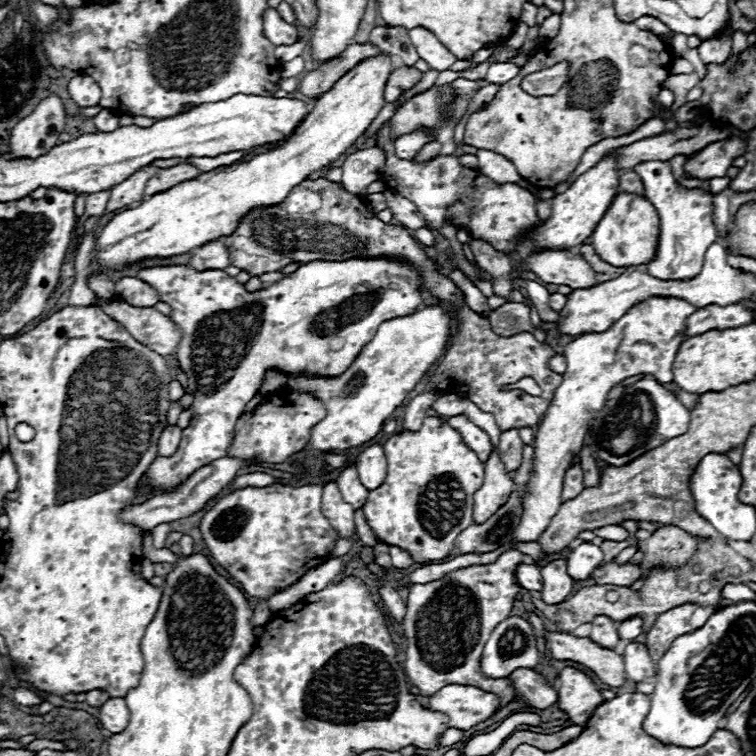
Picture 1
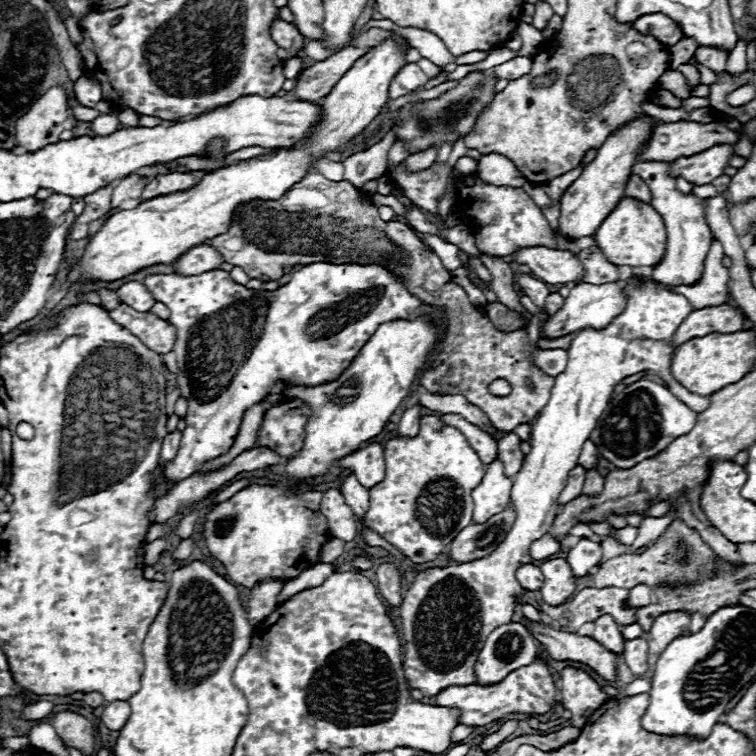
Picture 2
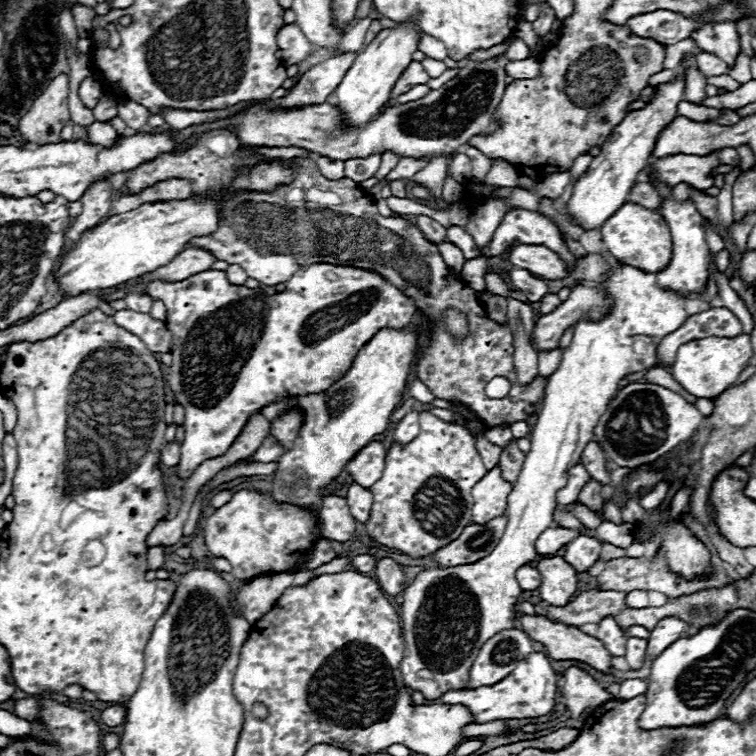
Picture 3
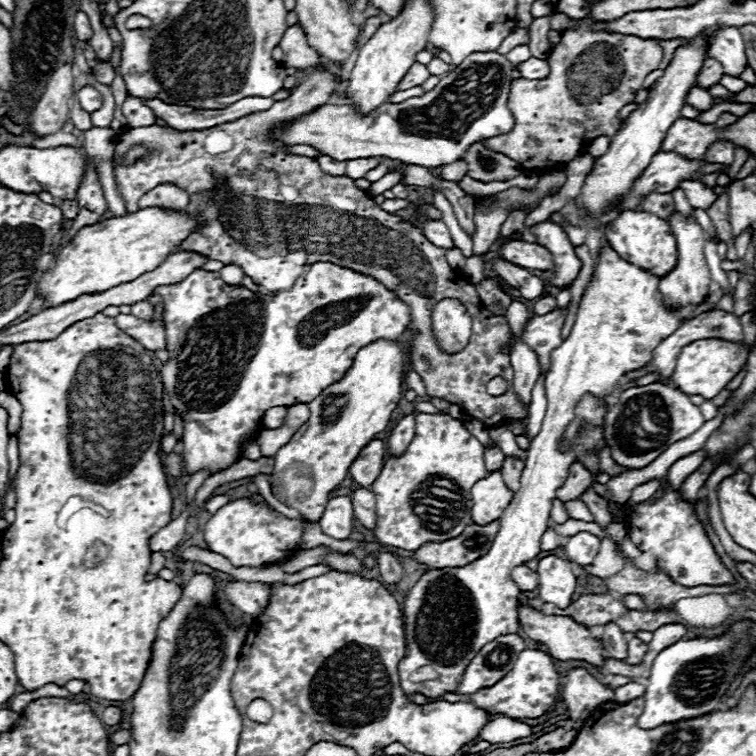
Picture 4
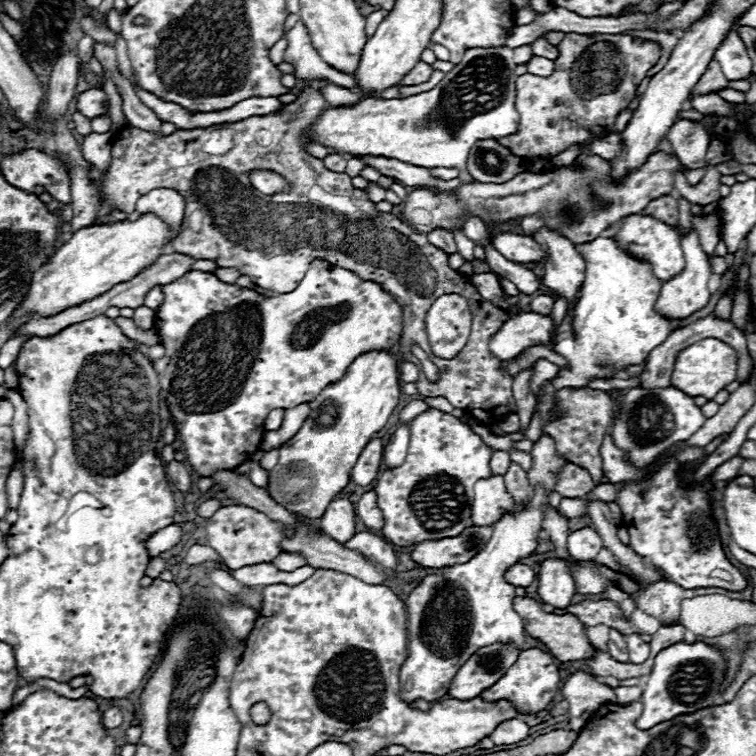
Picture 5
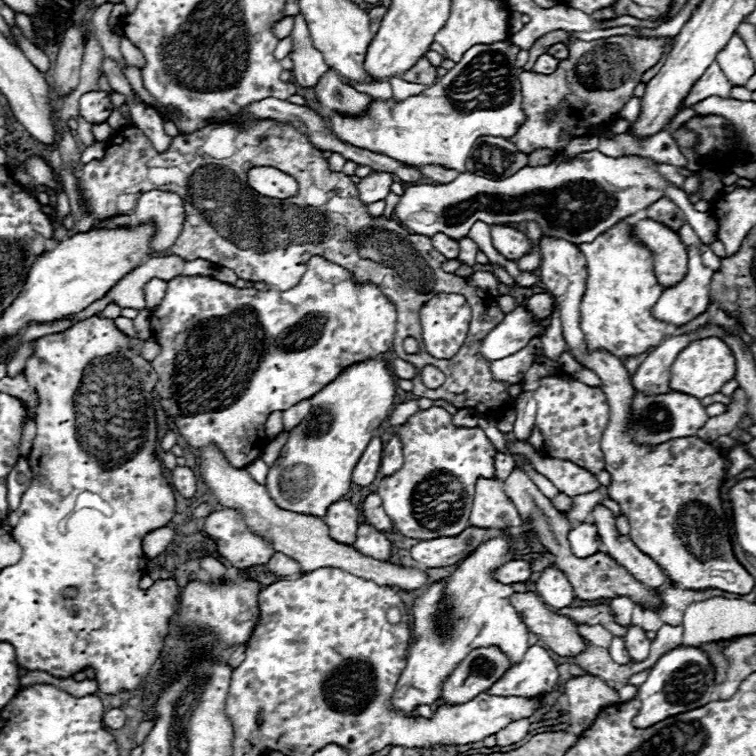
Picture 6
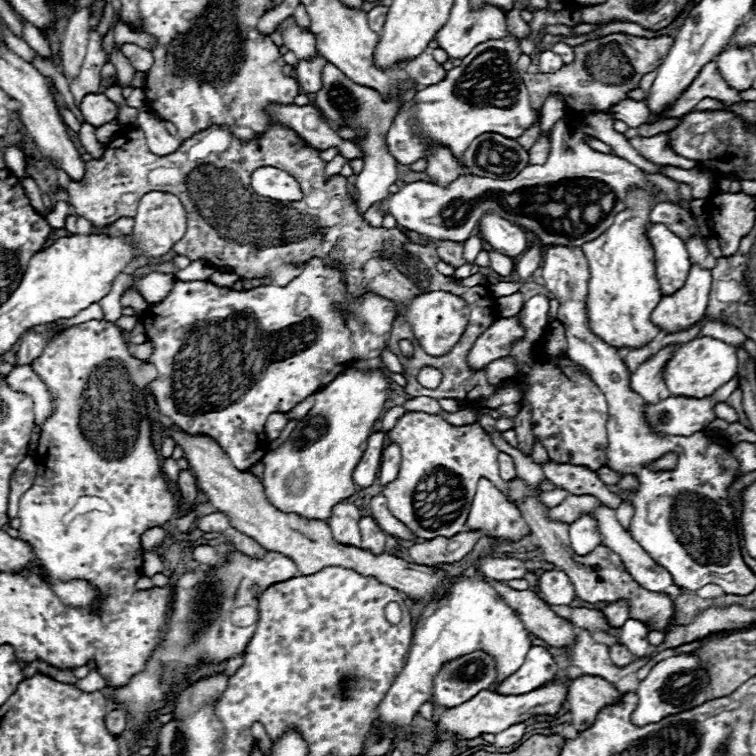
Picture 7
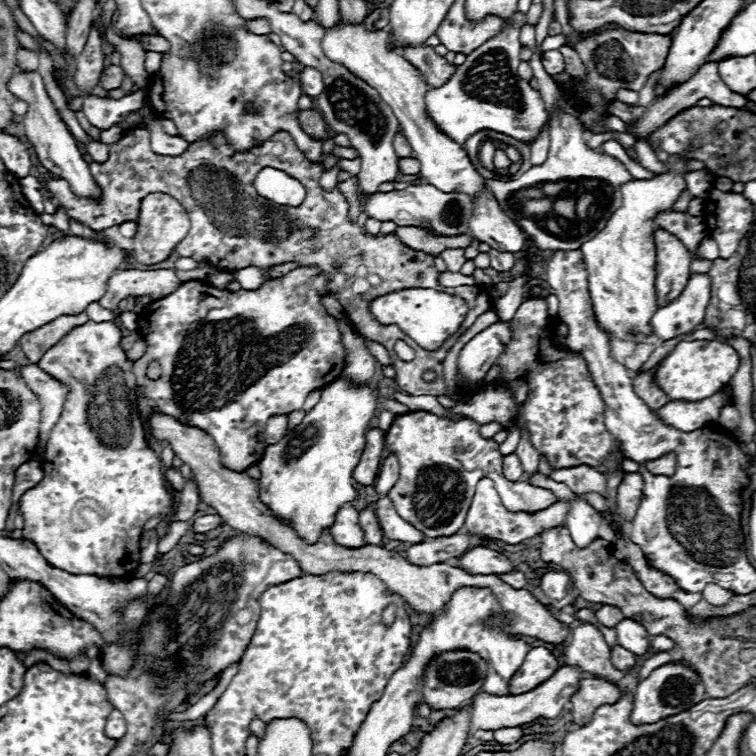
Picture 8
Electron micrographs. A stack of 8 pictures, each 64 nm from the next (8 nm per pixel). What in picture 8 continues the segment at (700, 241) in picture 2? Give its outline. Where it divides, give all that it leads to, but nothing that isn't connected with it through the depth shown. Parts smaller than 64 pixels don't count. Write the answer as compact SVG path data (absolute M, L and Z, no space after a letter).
M708 274L690 276L678 300L654 312L650 320L654 336L660 340L670 340L696 330L696 326L702 324L706 306L710 302L710 286L712 282Z

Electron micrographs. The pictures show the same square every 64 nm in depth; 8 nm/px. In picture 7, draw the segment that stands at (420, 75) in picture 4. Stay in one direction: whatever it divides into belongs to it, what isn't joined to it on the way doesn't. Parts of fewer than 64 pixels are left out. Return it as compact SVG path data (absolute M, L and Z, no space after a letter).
M426 50L422 52L420 56L416 56L414 60L410 60L404 70L408 72L408 76L412 76L418 84L422 86L432 86L432 84L438 84L440 80L444 80L446 76L446 70L442 64L438 64L434 60L434 56Z

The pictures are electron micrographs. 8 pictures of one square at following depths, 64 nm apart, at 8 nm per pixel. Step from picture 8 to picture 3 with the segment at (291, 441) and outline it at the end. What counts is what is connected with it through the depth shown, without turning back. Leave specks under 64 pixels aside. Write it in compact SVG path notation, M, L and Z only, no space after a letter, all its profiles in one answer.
M380 330L360 352L356 354L352 368L344 374L342 380L328 386L320 394L298 398L298 404L304 408L306 418L304 424L294 440L294 446L290 450L284 450L284 454L278 460L278 470L272 480L272 494L278 502L296 504L304 510L320 512L322 504L322 490L330 486L334 478L340 476L342 468L368 444L376 434L382 434L390 422L392 412L396 410L398 402L402 402L406 394L406 382L410 374L410 362L412 354L416 350L416 334L410 330Z

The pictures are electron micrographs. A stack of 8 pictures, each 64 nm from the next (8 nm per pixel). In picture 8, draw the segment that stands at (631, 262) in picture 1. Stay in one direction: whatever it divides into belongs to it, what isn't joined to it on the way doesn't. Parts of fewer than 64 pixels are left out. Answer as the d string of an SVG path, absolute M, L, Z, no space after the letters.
M666 230L654 232L656 242L656 264L658 264L658 288L656 288L656 306L662 308L676 300L688 284L692 254L684 244L668 234Z

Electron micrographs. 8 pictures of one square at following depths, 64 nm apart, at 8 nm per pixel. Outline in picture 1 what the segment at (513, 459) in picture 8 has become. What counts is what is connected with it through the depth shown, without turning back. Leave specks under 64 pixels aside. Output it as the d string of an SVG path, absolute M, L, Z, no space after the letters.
M462 414L446 418L446 424L450 424L452 428L456 428L462 434L464 442L468 444L468 448L472 448L480 456L482 462L488 460L488 456L492 454L492 442L490 442L490 438L488 438L488 434L484 430L480 430L476 424L472 424Z

